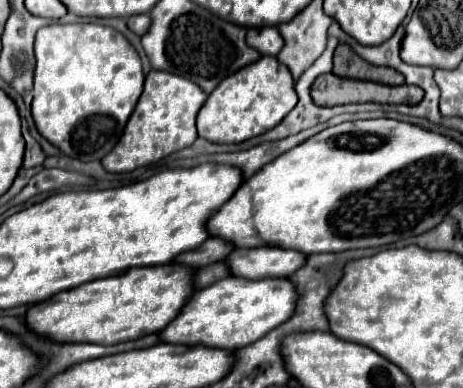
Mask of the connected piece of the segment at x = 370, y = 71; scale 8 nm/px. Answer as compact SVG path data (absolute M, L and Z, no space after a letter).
M338 44L334 52L334 72L342 78L358 78L358 80L372 80L372 82L404 82L404 76L398 70L386 66L372 66L364 62L358 54L352 52L348 44Z

